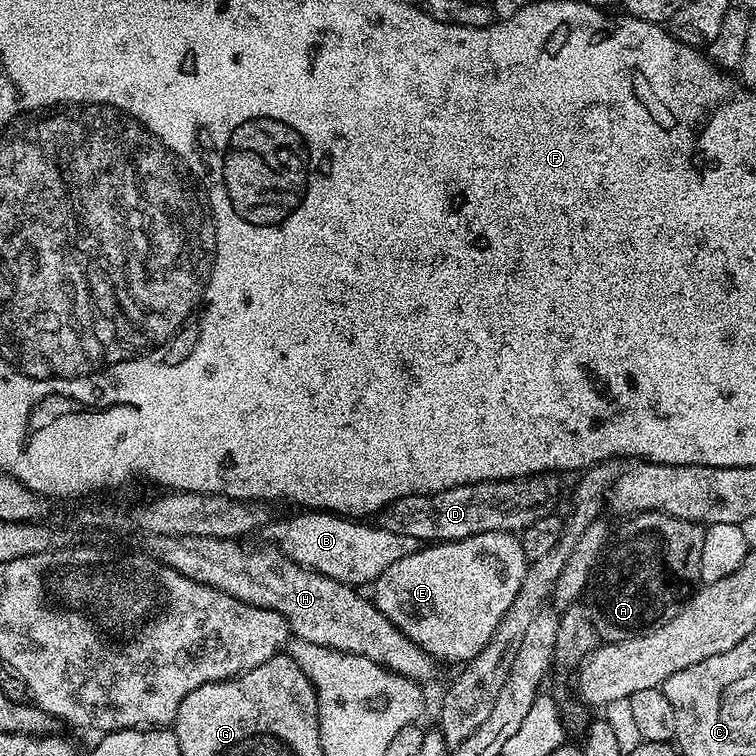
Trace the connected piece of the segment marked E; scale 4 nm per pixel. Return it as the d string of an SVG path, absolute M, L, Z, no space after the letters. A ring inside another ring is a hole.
M487 532L486 534L474 534L470 538L462 538L461 540L432 542L427 546L422 546L414 554L406 554L406 558L401 558L399 562L394 562L394 566L390 566L382 573L379 580L375 581L374 584L374 588L380 591L377 596L374 596L374 603L377 610L392 624L396 624L401 631L407 632L410 639L415 644L419 644L423 652L433 656L437 662L444 663L445 660L448 664L457 663L456 665L459 665L461 662L473 660L484 649L486 642L490 642L490 638L498 630L506 610L510 610L510 602L514 602L514 598L518 598L518 590L522 590L522 578L526 578L526 570L529 563L519 539L511 532Z

